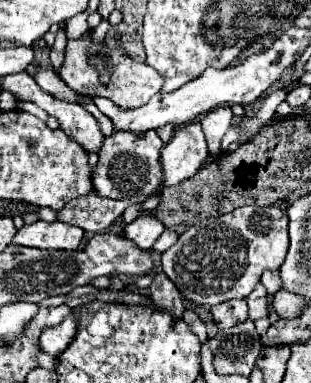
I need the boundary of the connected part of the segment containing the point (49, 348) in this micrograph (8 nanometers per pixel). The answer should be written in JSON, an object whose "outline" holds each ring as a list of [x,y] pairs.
{"outline":[[[72,310],[72,312],[62,320],[62,324],[44,330],[44,334],[40,336],[40,346],[42,346],[42,350],[44,350],[46,354],[60,356],[62,350],[68,348],[70,340],[74,340],[76,324],[78,324],[78,312]]]}

